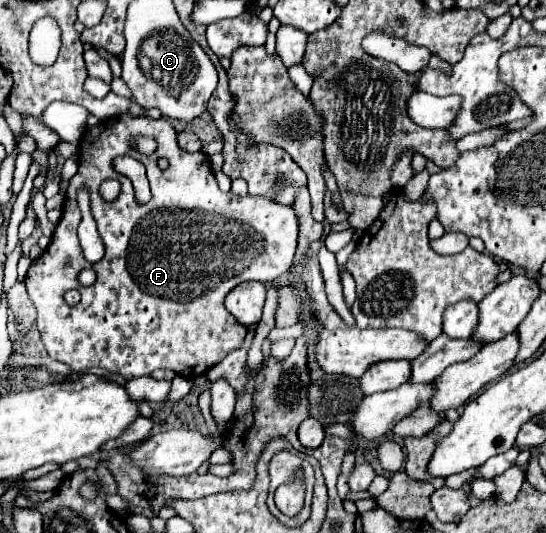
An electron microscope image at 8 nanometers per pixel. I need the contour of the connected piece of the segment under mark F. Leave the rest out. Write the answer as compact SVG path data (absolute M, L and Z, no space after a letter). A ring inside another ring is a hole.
M125 113L87 127L87 133L79 143L79 157L77 175L73 175L65 193L63 217L57 223L47 251L31 263L25 277L29 299L37 309L37 329L49 357L69 365L73 371L103 367L127 381L151 375L155 369L171 369L177 375L193 379L205 375L213 365L223 361L223 357L239 349L247 335L247 327L225 309L227 293L239 283L271 283L289 271L299 235L297 213L293 209L283 209L265 197L237 197L233 193L221 193L207 155L183 151L177 145L177 131L167 119L153 121ZM137 137L153 137L159 145L153 153L143 155L131 145ZM117 155L131 155L147 167L147 179L151 183L149 203L139 203L135 199L131 179L111 169L111 159ZM159 157L169 159L167 169L157 167ZM79 179L85 179L91 187L91 213L105 245L105 257L97 263L85 261L77 236L82 220L75 201ZM105 179L117 179L121 183L121 193L115 201L105 201L101 197L99 185ZM85 267L97 271L97 281L91 287L81 287L77 281L77 273ZM67 289L77 289L81 293L79 305L67 307L63 303L63 293Z

